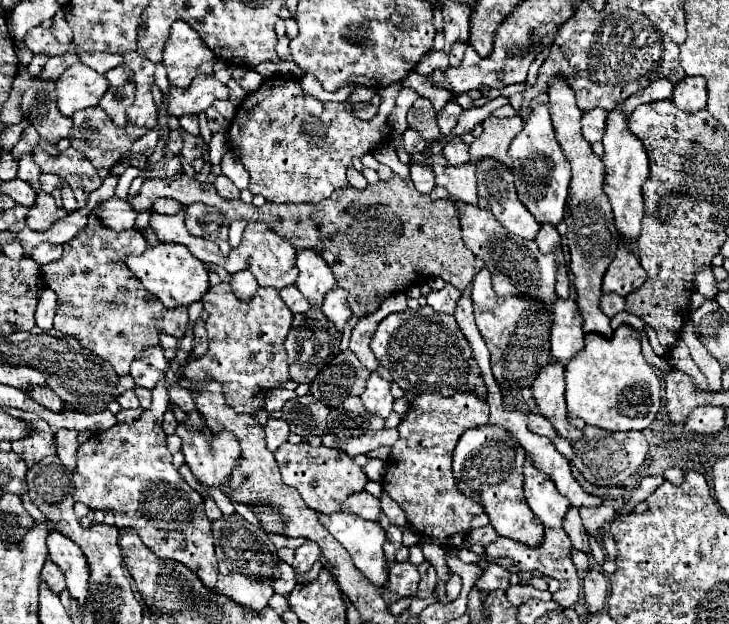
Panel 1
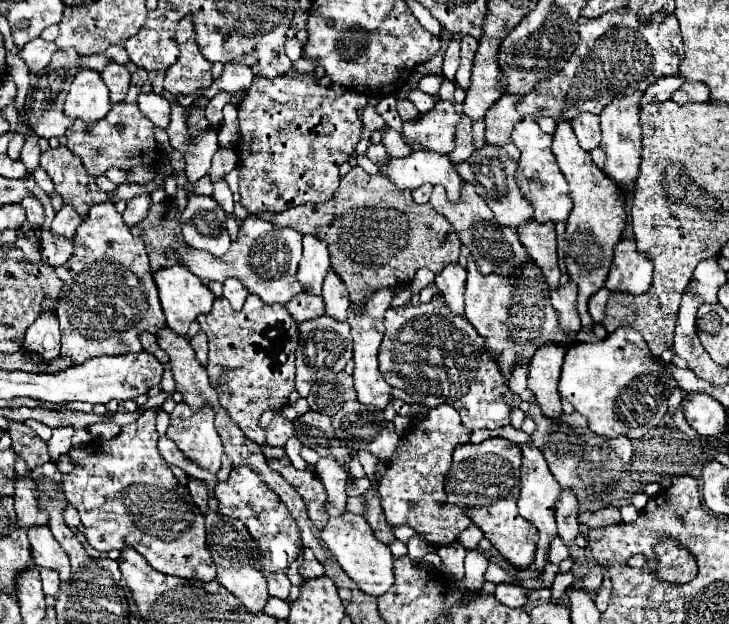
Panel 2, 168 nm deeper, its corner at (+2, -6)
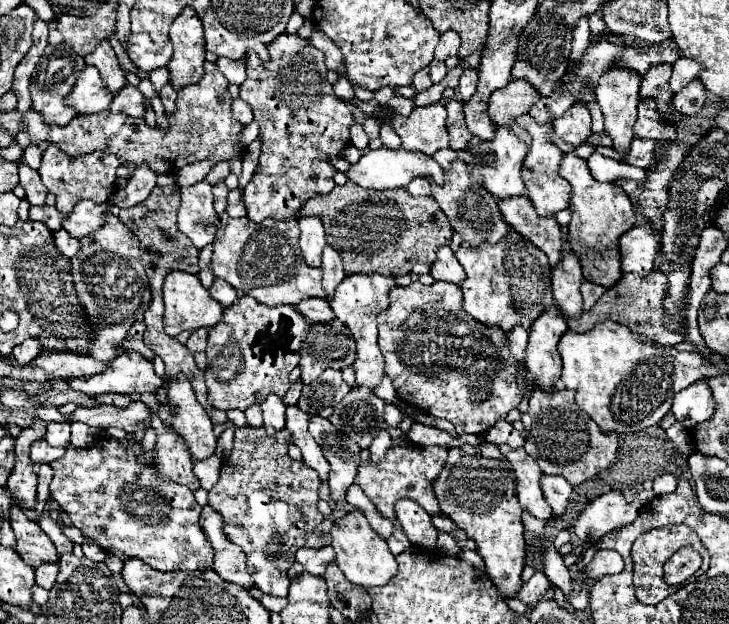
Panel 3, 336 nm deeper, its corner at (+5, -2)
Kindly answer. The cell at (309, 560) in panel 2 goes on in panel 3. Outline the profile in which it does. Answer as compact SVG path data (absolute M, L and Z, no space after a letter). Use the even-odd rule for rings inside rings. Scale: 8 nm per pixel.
M301 547L295 553L295 561L305 567L311 575L323 575L327 561L335 559L335 551L331 547L321 547L321 549L311 549L311 547Z

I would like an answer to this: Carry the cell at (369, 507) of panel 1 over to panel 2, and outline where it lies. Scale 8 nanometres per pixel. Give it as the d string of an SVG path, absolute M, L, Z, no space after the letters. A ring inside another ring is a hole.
M318 459L318 463L314 465L316 475L320 477L320 481L326 487L328 499L326 499L326 511L336 517L342 515L344 509L344 501L346 501L346 481L344 481L344 469L334 461L334 459Z

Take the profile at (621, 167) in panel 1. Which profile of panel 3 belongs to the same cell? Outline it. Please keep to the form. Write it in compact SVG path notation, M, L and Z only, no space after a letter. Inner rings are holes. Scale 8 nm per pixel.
M611 69L601 75L599 87L595 91L597 103L599 103L599 107L603 111L603 119L605 119L605 133L611 137L613 149L621 157L629 155L629 147L633 141L633 125L637 121L637 105L639 105L639 85L641 85L641 77L631 73L629 69Z

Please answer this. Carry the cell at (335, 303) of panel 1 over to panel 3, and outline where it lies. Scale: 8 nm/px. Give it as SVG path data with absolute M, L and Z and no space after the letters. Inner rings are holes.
M325 247L323 251L323 263L321 263L321 273L323 273L323 289L327 293L327 301L333 299L333 293L335 293L335 287L343 281L345 277L345 271L341 267L341 257L339 253L333 249L333 247Z

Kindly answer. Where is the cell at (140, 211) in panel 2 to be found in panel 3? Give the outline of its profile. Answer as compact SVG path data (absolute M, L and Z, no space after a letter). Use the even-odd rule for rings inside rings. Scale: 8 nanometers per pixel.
M137 167L135 173L129 177L129 183L125 185L125 189L115 195L117 207L123 209L123 207L133 207L133 205L143 203L151 195L155 187L155 179L157 179L155 173L151 173L149 169Z

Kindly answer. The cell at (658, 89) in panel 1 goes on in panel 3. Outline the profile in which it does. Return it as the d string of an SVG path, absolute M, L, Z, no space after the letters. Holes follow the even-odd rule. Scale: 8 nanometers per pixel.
M679 57L679 61L675 61L675 67L673 67L673 73L671 73L671 79L669 79L669 89L673 93L677 93L679 89L683 89L689 81L697 79L699 77L699 71L703 67L691 59L685 59L685 57Z

